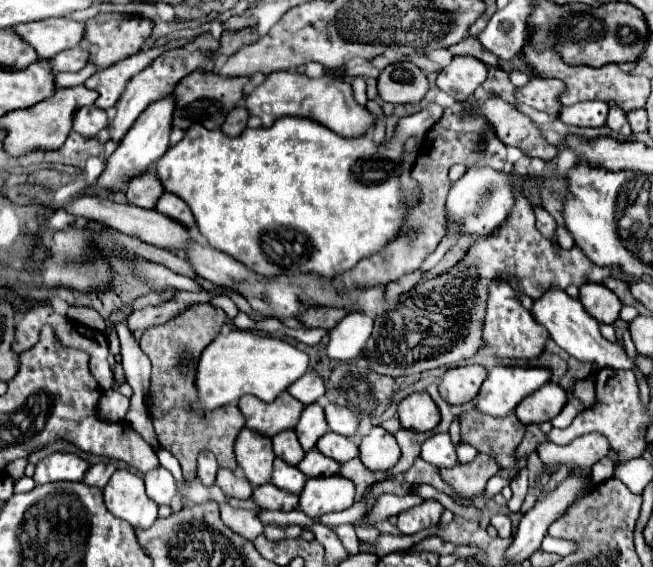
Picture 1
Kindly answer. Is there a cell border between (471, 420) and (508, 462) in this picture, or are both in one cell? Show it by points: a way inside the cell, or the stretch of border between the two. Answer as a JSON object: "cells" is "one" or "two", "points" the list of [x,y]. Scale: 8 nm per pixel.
{"cells":"one","points":[[492,436]]}

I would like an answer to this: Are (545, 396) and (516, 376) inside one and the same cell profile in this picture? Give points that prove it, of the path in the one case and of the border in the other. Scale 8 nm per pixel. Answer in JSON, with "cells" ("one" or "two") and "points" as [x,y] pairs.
{"cells":"two","points":[[515,412],[515,408],[525,398],[528,398],[528,395],[532,395],[532,393],[535,393],[540,387],[549,382]]}

